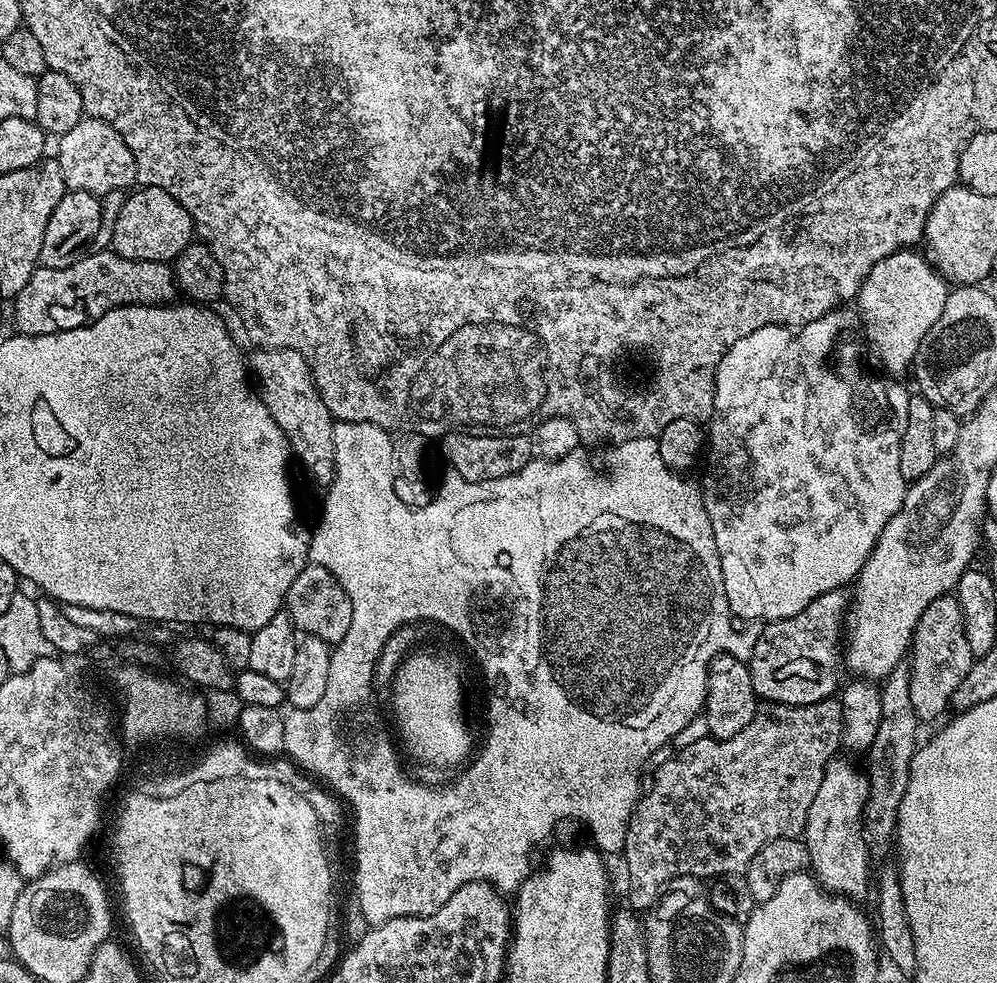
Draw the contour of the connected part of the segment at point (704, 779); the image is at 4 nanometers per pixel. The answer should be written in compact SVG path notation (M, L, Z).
M829 698L822 702L813 704L773 704L765 703L757 707L754 714L754 722L742 730L742 734L734 734L734 738L725 740L713 740L711 736L702 738L702 742L690 742L690 746L679 749L662 766L658 766L652 773L652 785L647 785L646 791L641 795L640 801L636 803L635 810L632 811L630 826L626 830L626 842L622 859L624 868L628 871L628 884L632 887L632 893L628 900L633 909L651 910L658 899L656 888L663 889L671 885L672 881L683 876L695 876L697 878L732 878L732 875L747 872L754 854L766 846L766 842L774 842L778 838L803 837L804 827L810 814L810 806L814 806L814 794L818 794L818 786L822 786L822 778L828 770L828 764L837 755L836 751L841 751L844 738L844 705L839 699Z

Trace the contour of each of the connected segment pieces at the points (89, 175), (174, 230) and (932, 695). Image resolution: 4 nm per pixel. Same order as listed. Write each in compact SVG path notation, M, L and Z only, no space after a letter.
M81 118L70 130L59 133L58 140L65 189L102 197L110 190L128 190L136 184L134 154L130 154L130 146L126 146L120 132L104 120Z
M140 186L124 197L122 214L118 214L118 222L114 222L110 248L122 258L172 262L193 240L194 225L187 210L173 196L166 194L166 190Z
M955 595L939 596L933 604L926 606L926 610L920 615L916 633L912 635L908 669L910 670L910 702L916 711L917 721L936 720L944 711L949 711L954 690L962 686L973 663L974 657L969 643L966 642L966 626L962 622L962 606L956 601Z

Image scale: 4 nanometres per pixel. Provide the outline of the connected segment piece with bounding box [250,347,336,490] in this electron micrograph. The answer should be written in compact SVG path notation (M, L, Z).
M257 347L255 351L252 360L250 356L250 368L266 410L270 410L274 422L278 422L278 426L288 437L291 455L295 459L297 456L304 463L309 478L320 487L320 490L327 490L332 485L332 474L336 470L332 429L334 418L326 402L322 402L319 392L316 391L316 381L312 379L308 359L298 354L298 350L289 348Z

